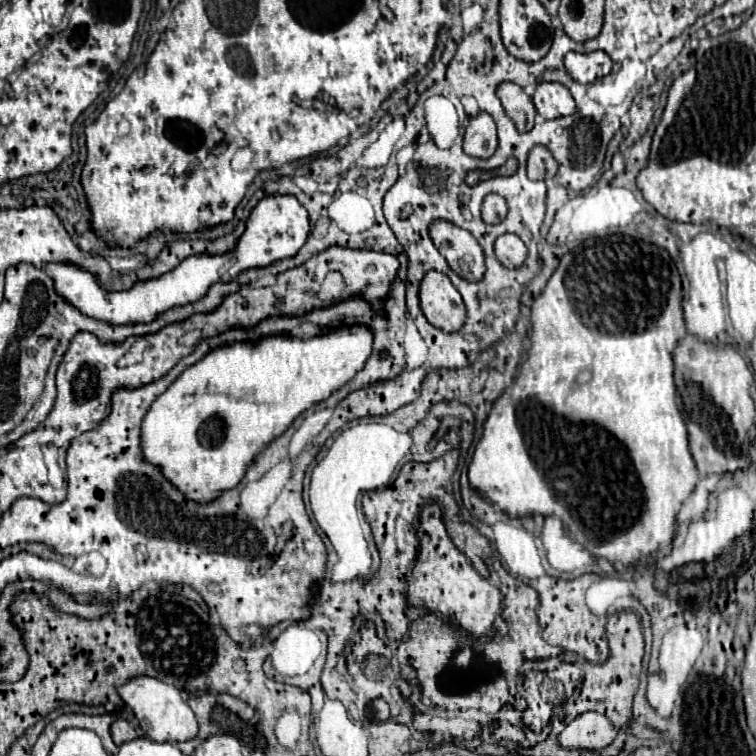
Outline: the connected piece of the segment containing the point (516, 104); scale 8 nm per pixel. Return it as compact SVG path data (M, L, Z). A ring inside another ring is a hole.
M502 83L498 87L498 97L506 109L506 115L514 121L514 125L520 133L526 133L534 127L536 107L534 107L532 99L524 93L522 87L518 87L514 83Z

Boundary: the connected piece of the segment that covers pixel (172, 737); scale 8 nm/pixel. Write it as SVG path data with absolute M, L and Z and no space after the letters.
M136 677L130 679L126 685L122 685L118 689L118 695L124 699L124 703L134 711L136 719L140 721L142 731L158 741L158 743L180 743L180 741L188 741L194 739L198 733L198 723L196 717L192 713L192 709L188 707L188 703L182 701L180 691L176 687L170 687L154 677Z

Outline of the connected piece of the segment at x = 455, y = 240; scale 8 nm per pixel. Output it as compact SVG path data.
M434 221L430 227L430 237L456 275L466 281L480 281L484 277L484 251L466 229L460 229L448 221Z

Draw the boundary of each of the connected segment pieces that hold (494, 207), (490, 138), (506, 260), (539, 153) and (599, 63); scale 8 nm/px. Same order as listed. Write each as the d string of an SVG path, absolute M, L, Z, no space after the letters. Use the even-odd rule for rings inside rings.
M494 193L486 195L484 203L482 203L482 219L484 219L484 223L494 225L494 223L504 221L504 217L506 217L506 201L500 195L494 195Z
M480 113L478 117L472 117L466 133L464 133L464 151L470 157L488 159L498 147L496 137L496 123L488 113Z
M504 233L496 239L496 257L498 261L508 267L508 269L518 269L524 265L526 261L526 255L528 255L528 249L524 245L524 241L514 235L514 233Z
M534 147L528 155L528 179L546 181L552 179L558 171L558 163L546 147Z
M570 51L564 57L566 69L570 77L578 83L592 83L598 77L604 77L612 71L612 59L604 51L592 51L592 53L574 53Z

